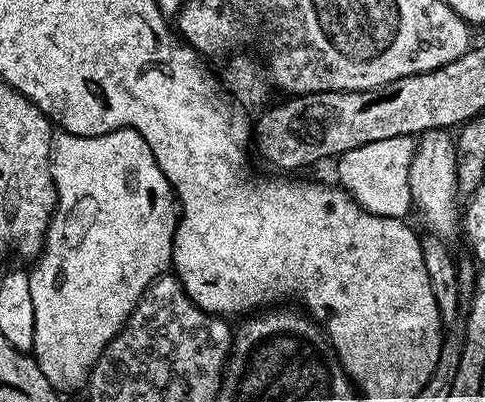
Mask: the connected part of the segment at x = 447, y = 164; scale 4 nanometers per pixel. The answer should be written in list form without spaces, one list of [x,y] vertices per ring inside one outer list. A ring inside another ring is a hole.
[[[430,129],[429,131],[425,131],[424,133],[418,134],[417,140],[414,142],[415,145],[415,154],[409,157],[411,166],[409,167],[409,187],[411,188],[411,199],[414,205],[414,208],[417,210],[419,209],[419,213],[423,216],[423,221],[425,224],[428,225],[430,236],[438,237],[440,239],[448,239],[447,237],[451,237],[454,233],[457,233],[457,230],[460,228],[461,225],[461,215],[460,212],[457,210],[457,205],[455,209],[455,197],[458,196],[459,190],[459,180],[457,179],[457,171],[459,170],[459,154],[457,152],[457,141],[454,136],[448,130],[445,129]]]

